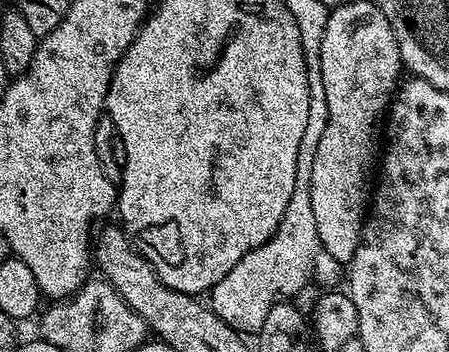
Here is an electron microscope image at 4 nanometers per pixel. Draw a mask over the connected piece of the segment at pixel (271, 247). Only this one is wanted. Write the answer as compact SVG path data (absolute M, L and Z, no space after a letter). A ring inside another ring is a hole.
M315 74L315 78L309 80L309 117L305 123L305 133L301 135L301 148L297 148L297 176L295 191L293 196L289 196L289 208L285 208L285 216L281 216L281 224L270 240L241 256L233 272L229 272L225 280L209 291L211 311L244 335L258 335L261 324L265 324L265 316L269 316L269 308L278 302L294 299L294 294L301 293L310 284L311 278L320 282L323 288L334 287L338 278L340 281L340 262L325 252L321 236L317 236L317 220L313 220L313 204L308 189L313 172L313 156L317 156L317 140L321 140L324 134L325 124L329 124L325 80L321 80L321 74Z

